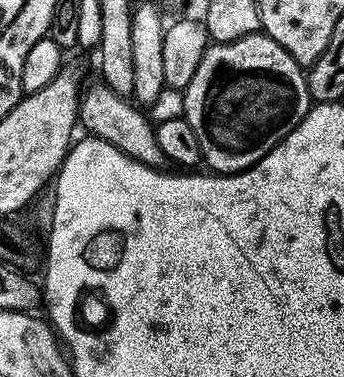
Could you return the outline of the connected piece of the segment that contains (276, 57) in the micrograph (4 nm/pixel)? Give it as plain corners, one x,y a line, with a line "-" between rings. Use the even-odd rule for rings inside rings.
258,30
228,43
212,42
205,49
197,73
193,73
193,81
189,81
183,92
182,117
197,137
202,162
220,175
237,175
268,155
307,116
312,106
304,68
284,47
277,45
273,37

